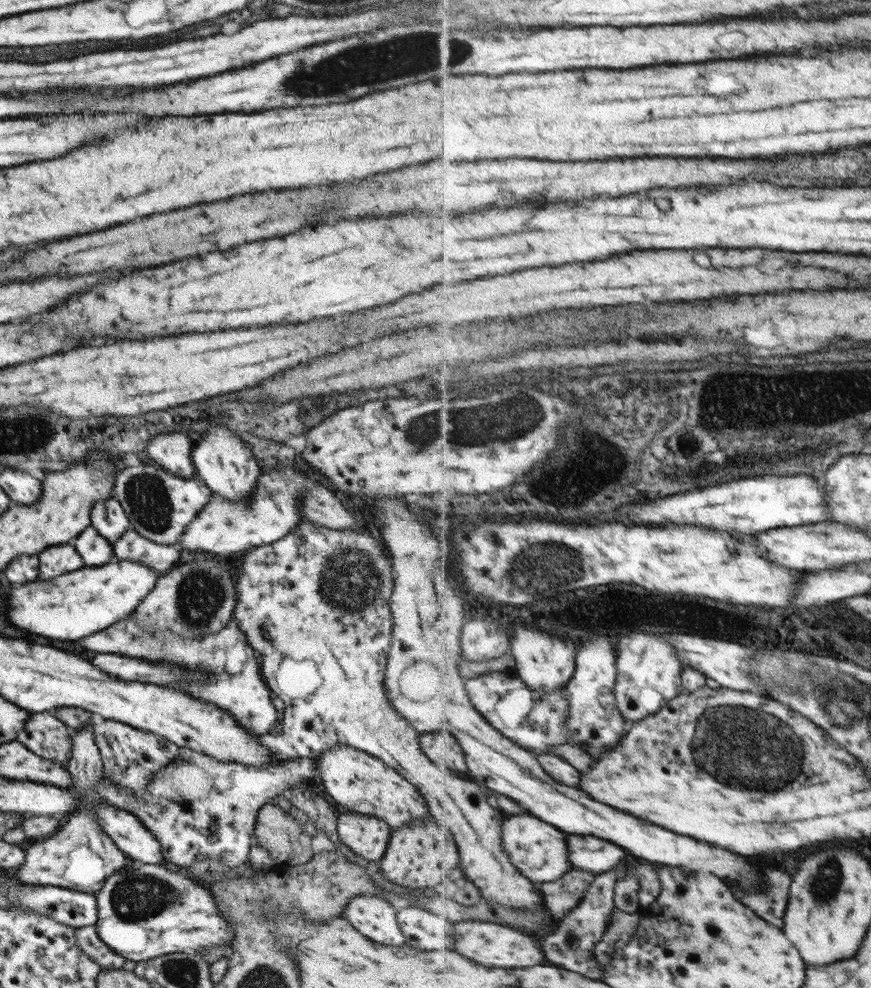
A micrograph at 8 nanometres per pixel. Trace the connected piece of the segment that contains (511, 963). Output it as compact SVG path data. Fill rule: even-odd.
M459 922L455 926L455 950L471 960L485 964L485 966L503 966L503 968L515 968L515 966L537 966L543 964L546 955L541 948L535 946L535 942L521 934L515 932L507 926L501 924L491 924L491 922Z

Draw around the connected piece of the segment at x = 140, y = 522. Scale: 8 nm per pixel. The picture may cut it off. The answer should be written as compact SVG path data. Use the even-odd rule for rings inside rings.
M152 463L117 471L111 494L126 514L130 529L160 545L175 545L179 535L207 504L210 495L210 490L199 478L177 478Z

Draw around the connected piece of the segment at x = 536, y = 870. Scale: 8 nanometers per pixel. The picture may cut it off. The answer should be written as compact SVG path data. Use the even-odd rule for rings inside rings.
M513 816L503 824L503 842L507 848L511 863L518 868L520 874L540 885L555 882L571 870L569 850L567 850L567 834L547 824L535 816Z

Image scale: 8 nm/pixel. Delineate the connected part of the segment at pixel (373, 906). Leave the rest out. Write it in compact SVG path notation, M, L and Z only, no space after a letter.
M363 895L351 899L341 916L364 938L383 946L399 946L403 944L403 935L397 925L396 911L381 898Z

